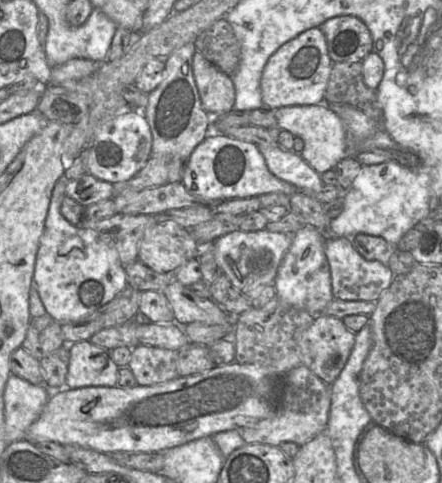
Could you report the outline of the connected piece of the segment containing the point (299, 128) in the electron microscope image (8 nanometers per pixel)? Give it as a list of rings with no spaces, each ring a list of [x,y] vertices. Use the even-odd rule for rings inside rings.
[[[327,104],[286,106],[273,110],[277,127],[300,137],[304,148],[300,156],[316,172],[322,174],[332,168],[342,159],[359,153],[361,143],[352,142],[348,137],[342,120],[328,107]]]

